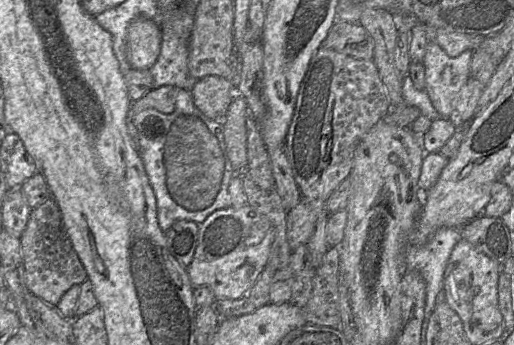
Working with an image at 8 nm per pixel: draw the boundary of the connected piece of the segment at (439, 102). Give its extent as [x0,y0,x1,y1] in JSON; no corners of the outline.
[422,41,473,118]

